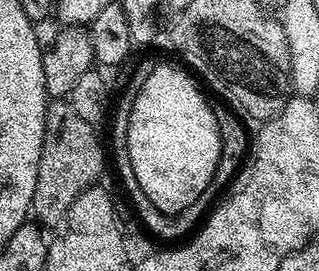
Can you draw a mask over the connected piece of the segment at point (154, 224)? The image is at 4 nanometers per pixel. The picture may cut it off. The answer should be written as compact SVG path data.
M142 61L141 64L129 74L128 85L125 86L124 93L120 96L120 101L118 101L117 104L115 101L114 115L110 120L110 125L112 124L112 148L110 144L110 152L111 155L112 152L116 155L116 168L120 171L120 180L124 183L124 188L128 191L128 196L132 199L132 204L136 207L136 212L140 215L141 222L144 223L158 239L168 240L164 242L180 242L207 217L213 205L221 199L225 189L235 181L236 173L240 171L250 151L250 132L248 136L247 130L244 129L245 121L241 119L237 113L233 112L227 104L223 102L217 103L214 111L216 113L216 121L218 122L218 130L220 131L220 161L214 170L214 178L210 182L210 186L206 186L206 190L202 190L200 197L195 200L191 206L186 210L177 212L175 216L167 216L165 212L158 210L158 206L154 206L154 202L150 202L150 198L146 198L146 194L142 194L142 186L138 186L138 178L134 178L134 166L130 166L130 150L128 149L130 110L134 110L134 98L138 98L138 90L142 90L142 82L146 82L146 78L150 78L150 70L153 67L153 61Z

